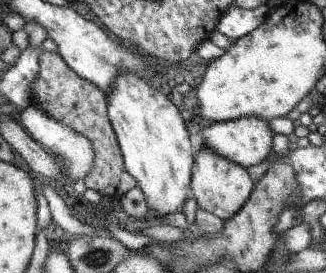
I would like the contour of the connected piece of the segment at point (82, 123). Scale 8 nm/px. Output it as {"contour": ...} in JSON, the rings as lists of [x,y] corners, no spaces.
{"contour":[[[42,52],[39,66],[39,76],[33,85],[33,106],[38,106],[60,123],[71,127],[91,141],[95,158],[94,167],[85,180],[87,188],[99,192],[102,197],[119,200],[134,189],[137,183],[125,170],[115,129],[108,117],[107,95],[72,71],[58,53]]]}

